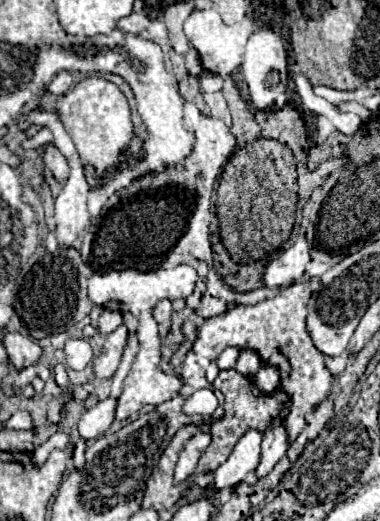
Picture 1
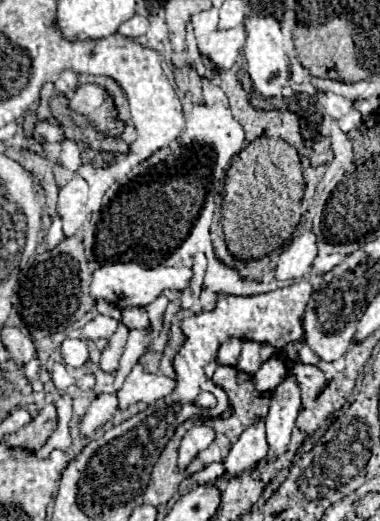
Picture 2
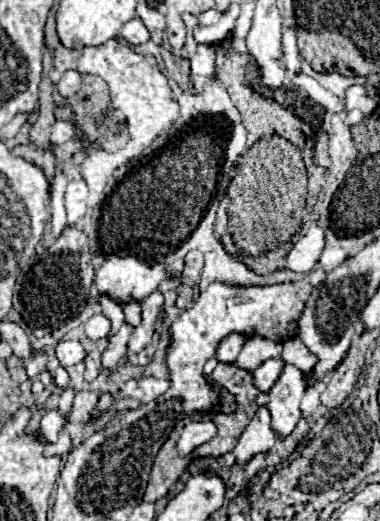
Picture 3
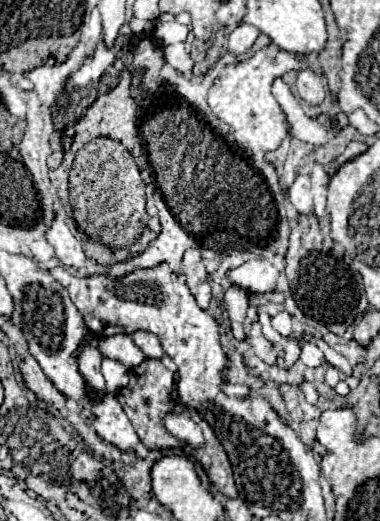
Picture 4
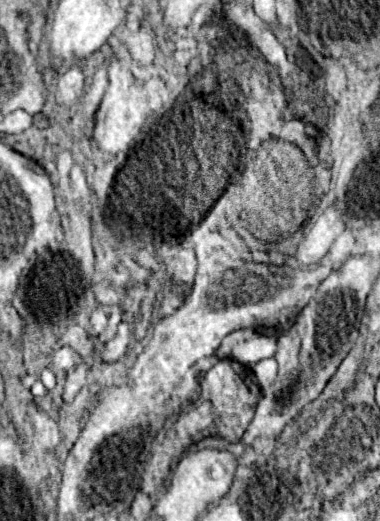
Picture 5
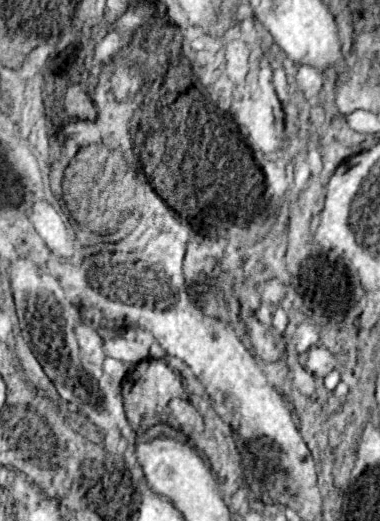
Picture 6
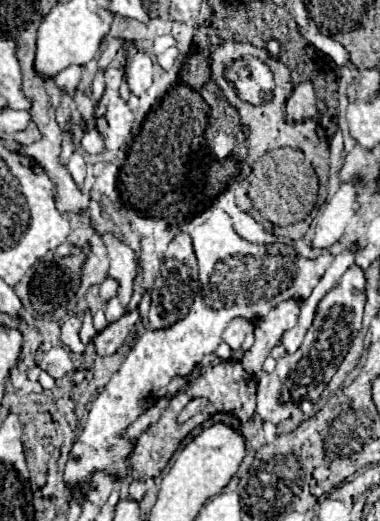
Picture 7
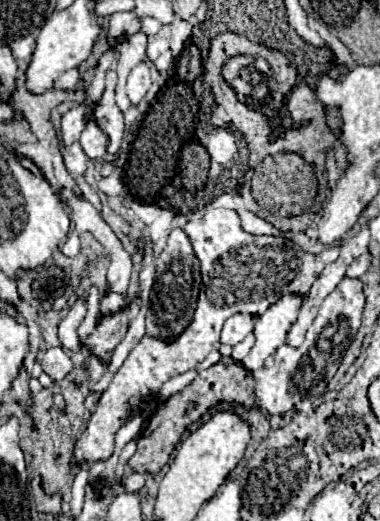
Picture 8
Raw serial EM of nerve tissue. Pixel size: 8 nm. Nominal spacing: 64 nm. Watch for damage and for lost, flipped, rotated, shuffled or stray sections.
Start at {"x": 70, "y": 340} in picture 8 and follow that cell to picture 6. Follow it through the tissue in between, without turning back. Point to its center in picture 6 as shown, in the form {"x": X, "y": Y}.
{"x": 306, "y": 335}

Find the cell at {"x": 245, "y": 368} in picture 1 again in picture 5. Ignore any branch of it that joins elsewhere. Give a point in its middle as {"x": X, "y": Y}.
{"x": 263, "y": 346}

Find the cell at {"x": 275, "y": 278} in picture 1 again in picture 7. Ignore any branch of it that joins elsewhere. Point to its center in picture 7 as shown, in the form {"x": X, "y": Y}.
{"x": 340, "y": 210}

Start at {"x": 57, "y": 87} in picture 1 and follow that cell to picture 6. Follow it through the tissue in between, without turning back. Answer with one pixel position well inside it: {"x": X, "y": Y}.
{"x": 308, "y": 80}

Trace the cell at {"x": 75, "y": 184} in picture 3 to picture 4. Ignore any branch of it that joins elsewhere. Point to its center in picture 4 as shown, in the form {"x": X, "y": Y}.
{"x": 299, "y": 194}

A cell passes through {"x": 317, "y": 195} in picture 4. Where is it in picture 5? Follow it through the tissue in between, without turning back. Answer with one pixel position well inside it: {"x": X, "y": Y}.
{"x": 64, "y": 162}

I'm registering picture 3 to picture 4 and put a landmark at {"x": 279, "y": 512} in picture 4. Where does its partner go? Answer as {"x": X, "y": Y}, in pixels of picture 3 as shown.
{"x": 100, "y": 512}

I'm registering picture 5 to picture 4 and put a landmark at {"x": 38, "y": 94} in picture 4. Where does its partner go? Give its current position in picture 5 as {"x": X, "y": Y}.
{"x": 341, "y": 94}

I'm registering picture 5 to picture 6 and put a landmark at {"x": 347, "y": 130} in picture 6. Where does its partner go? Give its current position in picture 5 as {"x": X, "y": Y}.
{"x": 32, "y": 130}

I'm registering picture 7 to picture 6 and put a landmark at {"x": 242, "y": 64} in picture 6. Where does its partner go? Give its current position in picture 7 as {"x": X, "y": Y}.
{"x": 137, "y": 64}

